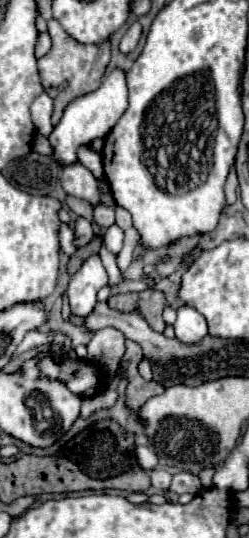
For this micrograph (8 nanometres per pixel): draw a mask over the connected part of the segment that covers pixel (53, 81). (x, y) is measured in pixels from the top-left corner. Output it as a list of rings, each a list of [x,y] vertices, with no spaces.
[[[47,20],[47,30],[49,30],[49,36],[53,40],[53,46],[51,50],[37,62],[37,68],[39,68],[39,78],[41,78],[41,84],[43,86],[61,86],[61,84],[71,84],[71,80],[77,78],[77,84],[73,86],[67,86],[63,92],[59,92],[59,96],[55,98],[55,110],[53,110],[53,124],[57,124],[57,118],[63,116],[63,110],[65,106],[73,100],[73,98],[79,98],[79,96],[85,96],[93,90],[99,88],[101,84],[101,78],[103,78],[103,72],[109,64],[109,58],[111,58],[111,44],[105,40],[103,44],[79,44],[75,40],[71,40],[67,34],[63,34],[65,30],[61,28],[61,24],[57,20]]]

